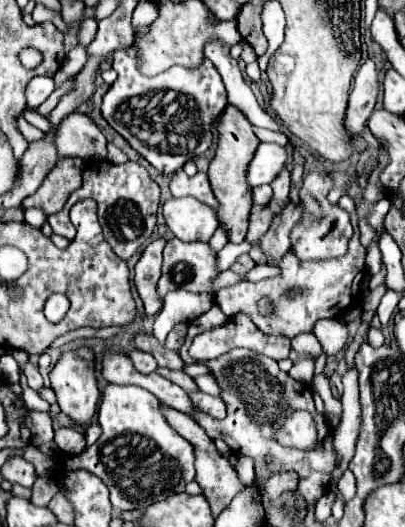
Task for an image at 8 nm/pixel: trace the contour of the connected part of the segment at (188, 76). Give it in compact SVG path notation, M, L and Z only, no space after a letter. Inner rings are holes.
M134 46L114 52L114 70L118 72L116 82L102 96L102 116L104 120L158 172L174 174L188 160L200 156L212 144L210 124L226 108L226 88L214 64L210 60L196 70L180 68L180 72L164 76L144 76L140 72L140 58ZM162 90L174 90L184 94L184 98L132 98L156 94Z

